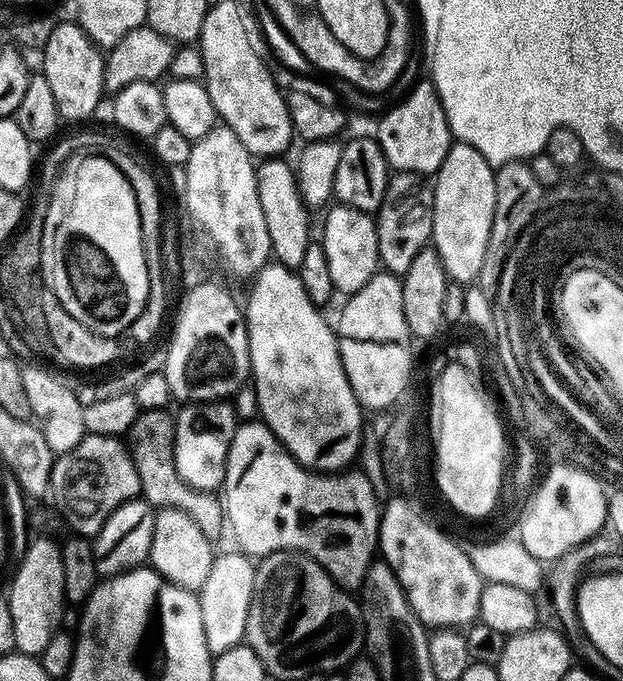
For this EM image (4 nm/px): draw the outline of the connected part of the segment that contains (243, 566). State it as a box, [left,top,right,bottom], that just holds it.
[199,550,256,657]

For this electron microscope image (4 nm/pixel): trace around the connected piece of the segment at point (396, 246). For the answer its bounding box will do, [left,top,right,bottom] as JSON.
[375,174,432,274]

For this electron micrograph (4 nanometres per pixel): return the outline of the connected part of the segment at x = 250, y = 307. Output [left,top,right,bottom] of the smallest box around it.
[242,262,366,474]

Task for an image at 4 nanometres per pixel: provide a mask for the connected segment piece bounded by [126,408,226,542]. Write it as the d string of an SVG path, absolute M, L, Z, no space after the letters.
M150 408L141 411L136 421L129 426L126 433L126 447L130 458L134 462L134 470L138 470L138 482L143 499L147 500L153 508L159 510L167 503L173 508L182 510L198 522L202 534L210 541L219 541L220 535L225 535L226 521L224 506L221 497L216 492L203 492L191 488L178 474L174 462L174 442L176 441L176 421L171 411L162 408Z

